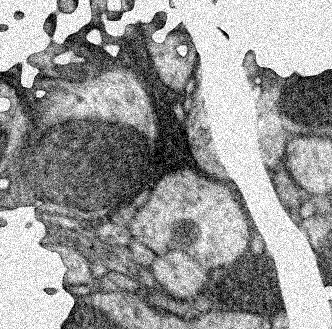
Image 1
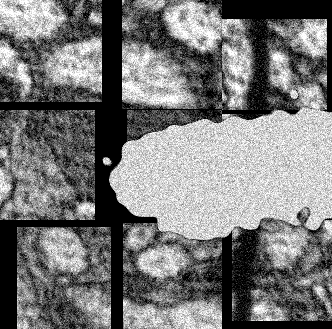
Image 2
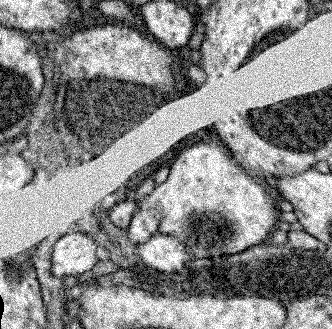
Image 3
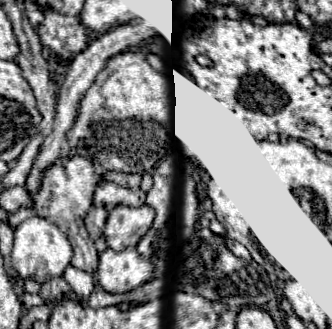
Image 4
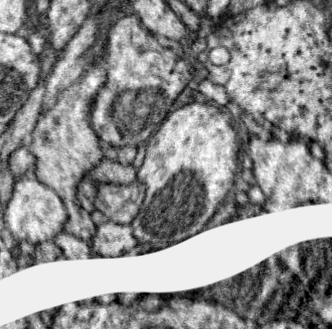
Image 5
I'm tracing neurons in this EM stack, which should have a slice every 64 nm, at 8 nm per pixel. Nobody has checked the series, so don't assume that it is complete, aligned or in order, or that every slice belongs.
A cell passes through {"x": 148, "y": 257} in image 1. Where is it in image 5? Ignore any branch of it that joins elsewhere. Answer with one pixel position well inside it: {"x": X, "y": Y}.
{"x": 122, "y": 204}

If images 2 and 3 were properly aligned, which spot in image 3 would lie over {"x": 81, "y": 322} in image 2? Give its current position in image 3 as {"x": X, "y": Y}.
{"x": 89, "y": 315}

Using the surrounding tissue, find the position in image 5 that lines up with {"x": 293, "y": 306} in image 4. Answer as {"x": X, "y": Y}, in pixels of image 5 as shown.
{"x": 322, "y": 317}

